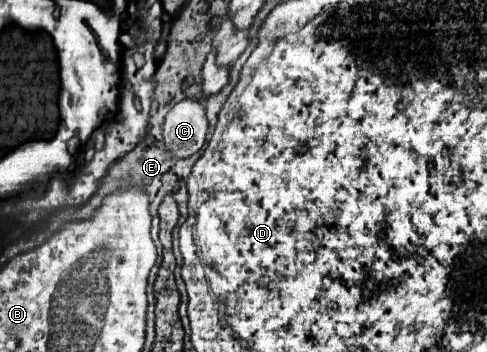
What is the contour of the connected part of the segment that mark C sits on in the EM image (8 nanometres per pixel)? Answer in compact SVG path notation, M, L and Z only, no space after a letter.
M186 98L178 102L166 116L162 136L166 148L172 156L188 158L198 152L208 134L208 116L206 108L196 98Z

